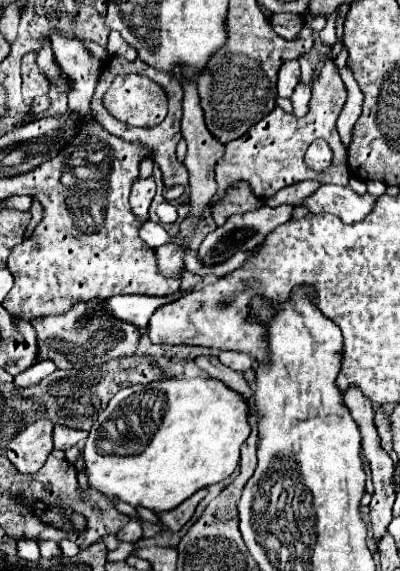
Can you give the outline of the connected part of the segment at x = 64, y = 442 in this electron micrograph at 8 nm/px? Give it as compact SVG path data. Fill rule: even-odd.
M54 426L54 448L70 450L74 444L84 440L88 434L84 430L72 430L66 426Z

